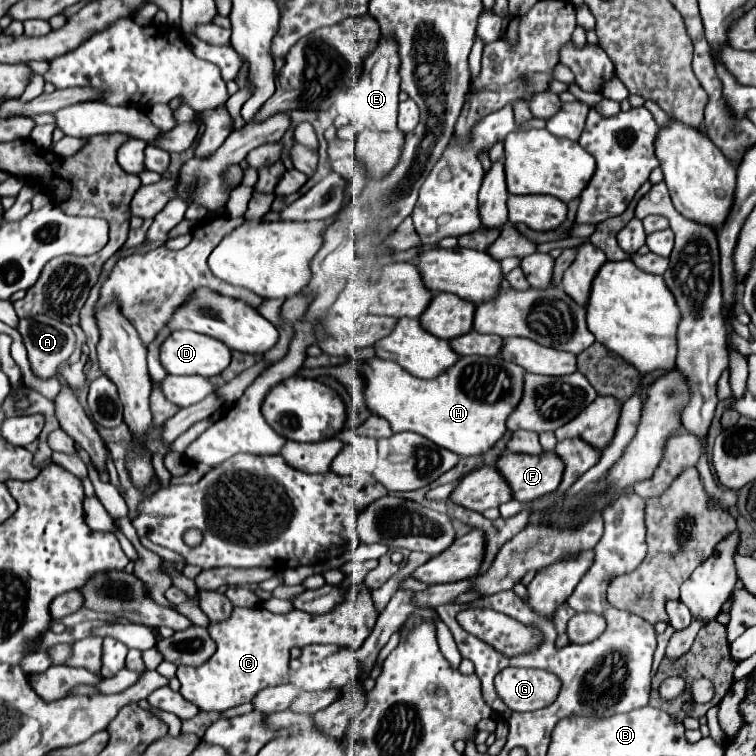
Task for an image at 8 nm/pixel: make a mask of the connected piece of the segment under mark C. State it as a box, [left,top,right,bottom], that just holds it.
[177,582,377,712]

